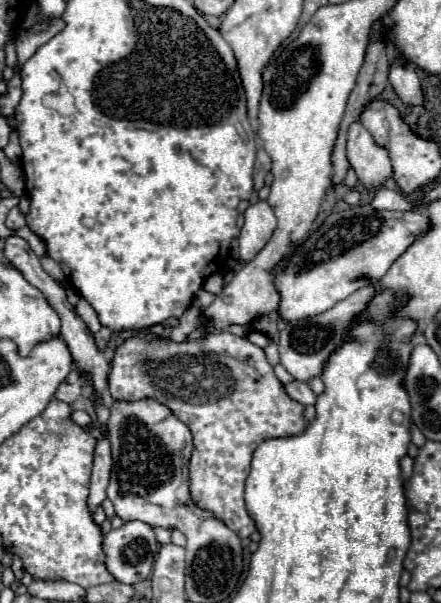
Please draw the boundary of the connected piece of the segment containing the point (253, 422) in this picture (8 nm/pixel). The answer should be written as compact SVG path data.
M140 330L130 340L124 340L112 358L112 370L108 374L110 394L114 400L140 400L144 396L156 396L166 404L174 416L178 416L194 436L194 452L190 458L190 492L200 508L216 514L230 530L240 538L248 538L256 532L256 522L244 504L244 482L250 472L250 462L256 448L270 438L298 436L308 426L304 418L304 404L292 400L284 384L276 378L274 368L268 364L262 348L254 346L246 338L238 338L230 332L210 332L192 342L170 342L154 338L148 330Z

